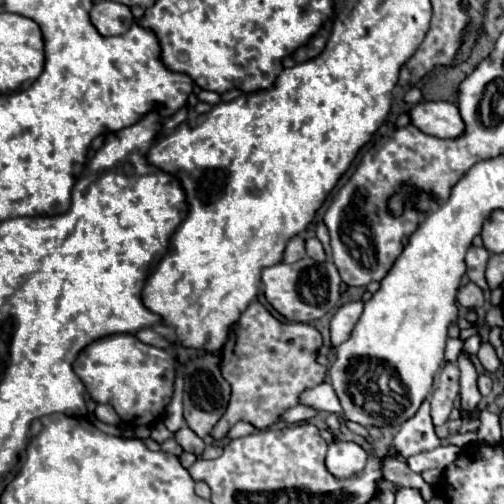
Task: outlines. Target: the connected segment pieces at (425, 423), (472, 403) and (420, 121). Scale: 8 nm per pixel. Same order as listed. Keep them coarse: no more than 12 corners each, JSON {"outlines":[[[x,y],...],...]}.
{"outlines":[[[428,400],[402,424],[388,458],[410,458],[438,446],[466,446],[466,434],[438,438]],[[468,352],[456,360],[460,376],[462,414],[474,412],[480,402],[476,366]],[[420,102],[410,116],[436,138],[460,138],[466,128],[456,104]]]}

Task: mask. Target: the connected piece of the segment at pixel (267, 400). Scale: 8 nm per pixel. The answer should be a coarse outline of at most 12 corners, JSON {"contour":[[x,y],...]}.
{"contour":[[260,302],[222,348],[232,388],[212,438],[264,430],[322,384],[314,326]]}

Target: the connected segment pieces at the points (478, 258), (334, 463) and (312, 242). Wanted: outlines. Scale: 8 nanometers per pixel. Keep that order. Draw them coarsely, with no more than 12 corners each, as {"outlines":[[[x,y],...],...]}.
{"outlines":[[[470,246],[466,276],[484,291],[490,252]],[[356,442],[328,446],[326,466],[334,476],[364,470],[368,454]],[[318,238],[306,240],[306,256],[326,260],[322,242]]]}

